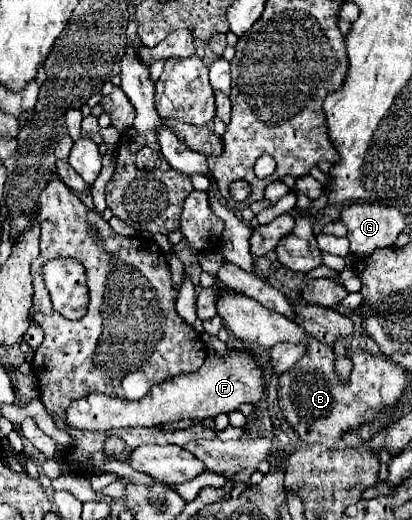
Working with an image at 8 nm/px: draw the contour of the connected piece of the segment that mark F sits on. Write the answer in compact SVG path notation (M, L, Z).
M229 350L225 358L207 358L199 372L181 374L173 380L165 380L151 388L151 392L137 402L119 400L103 394L83 396L73 400L67 408L65 424L79 430L111 430L127 426L159 426L165 422L179 420L203 420L213 418L221 412L229 414L241 404L255 404L265 398L263 392L263 370L257 360L245 350Z

